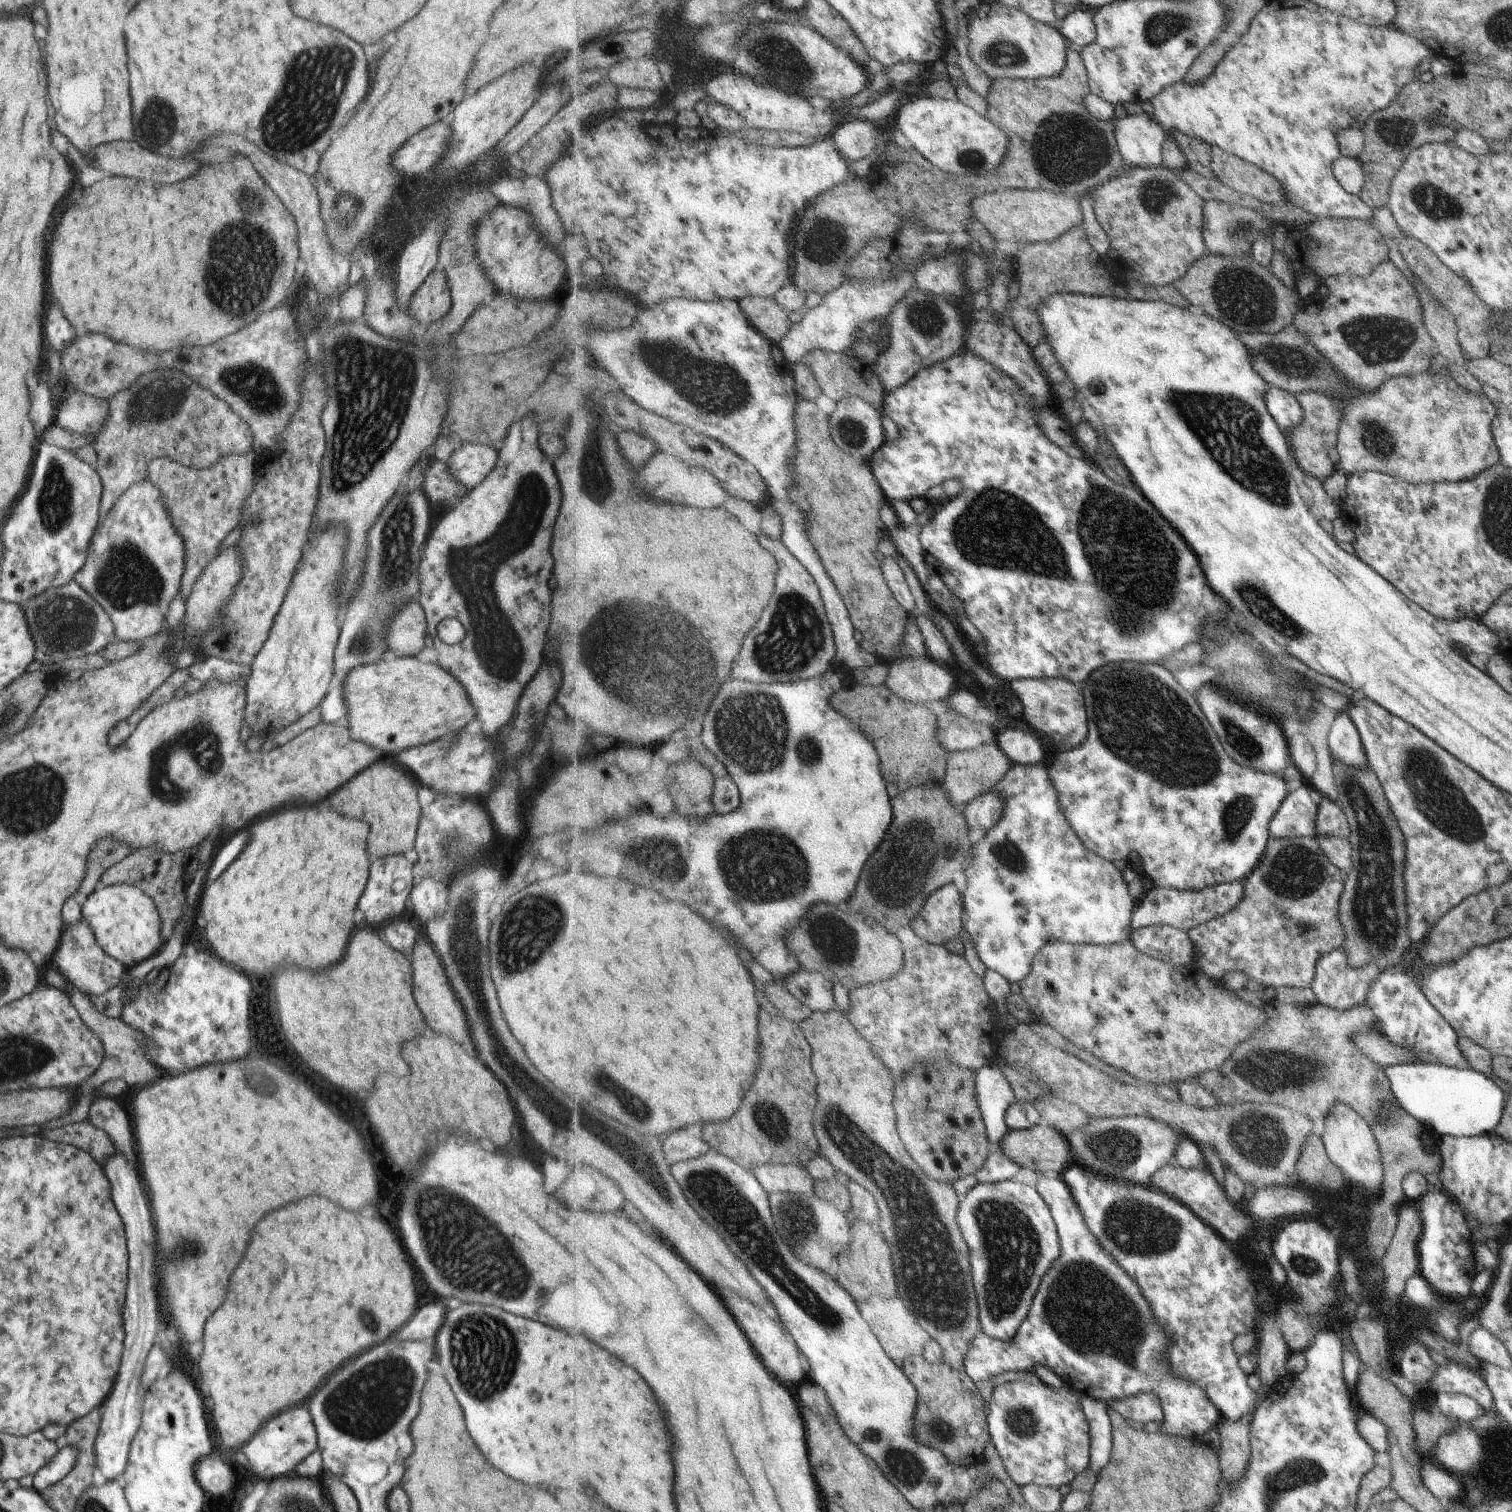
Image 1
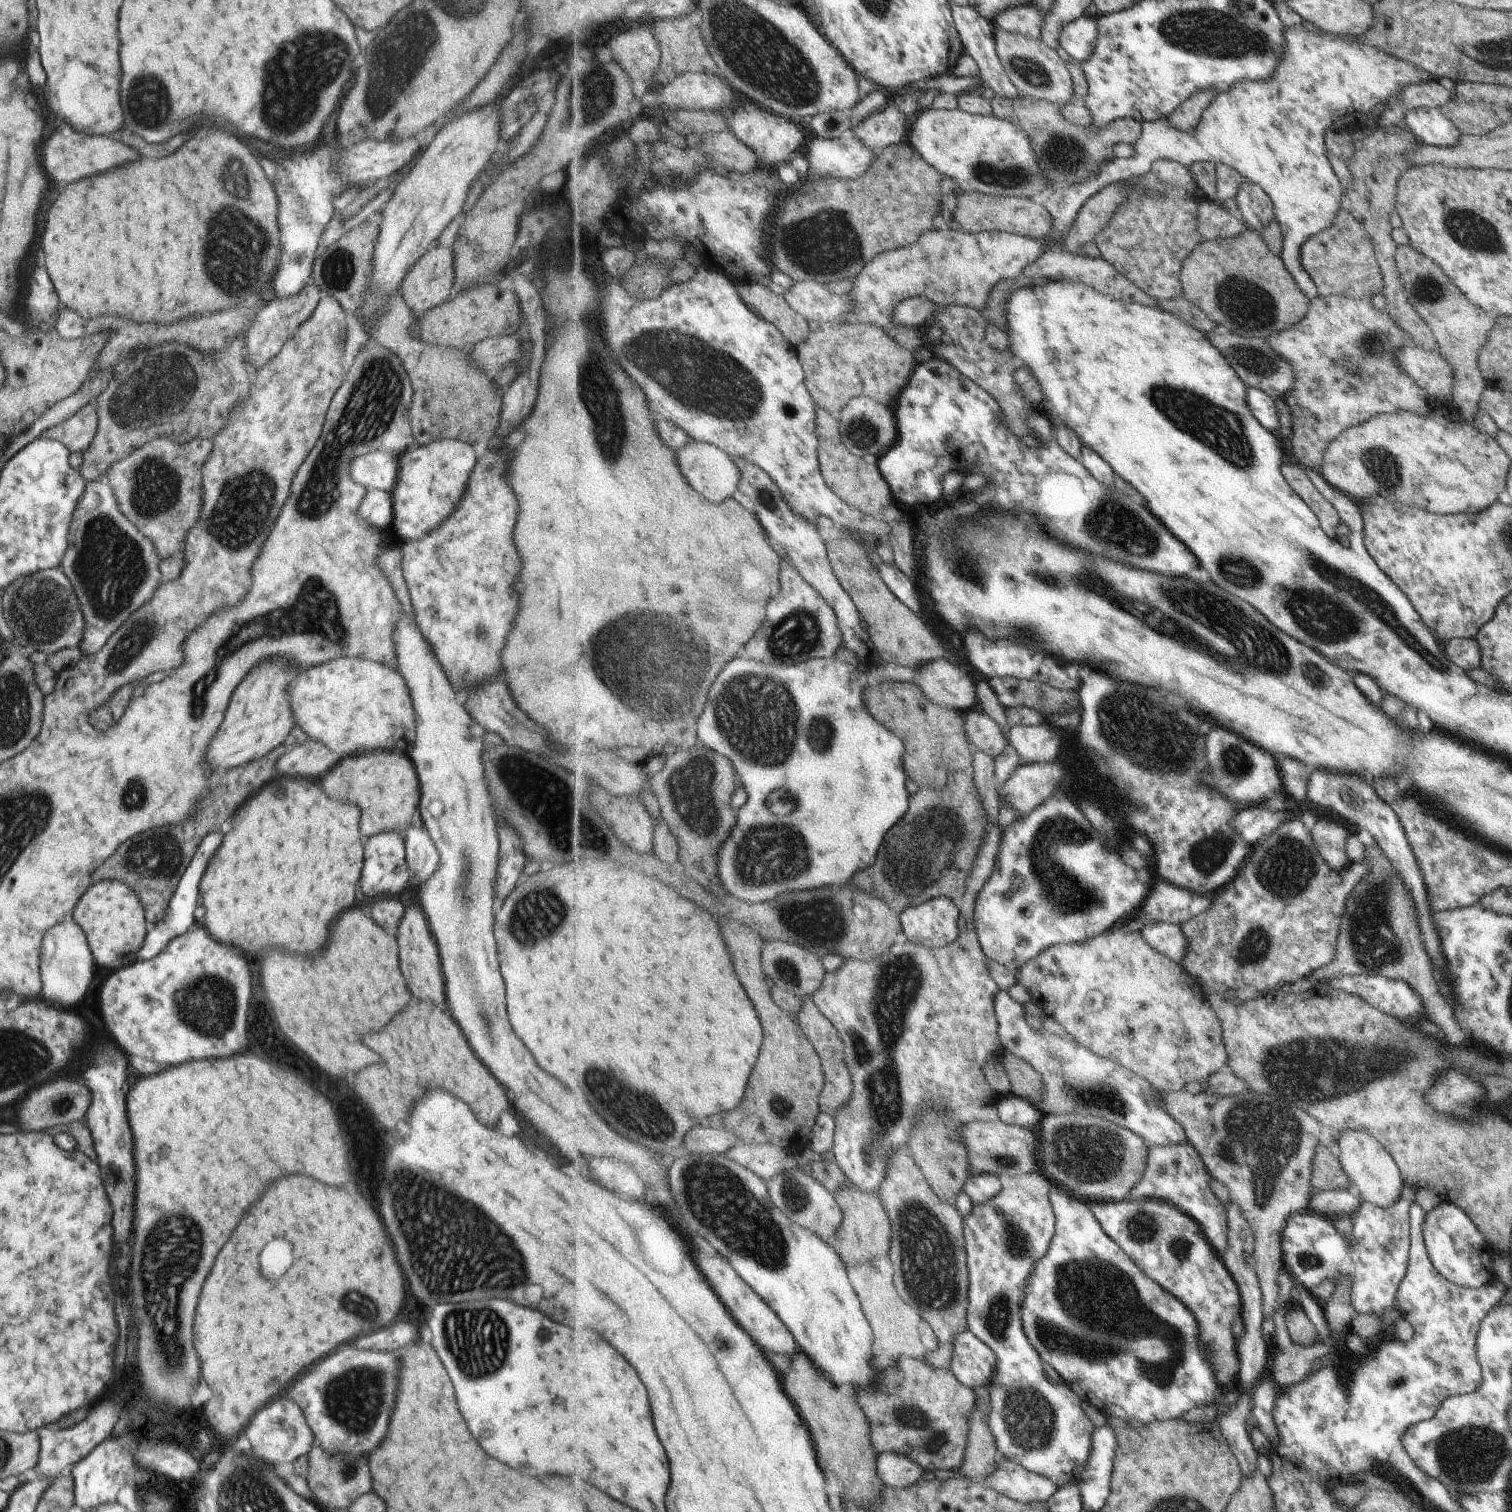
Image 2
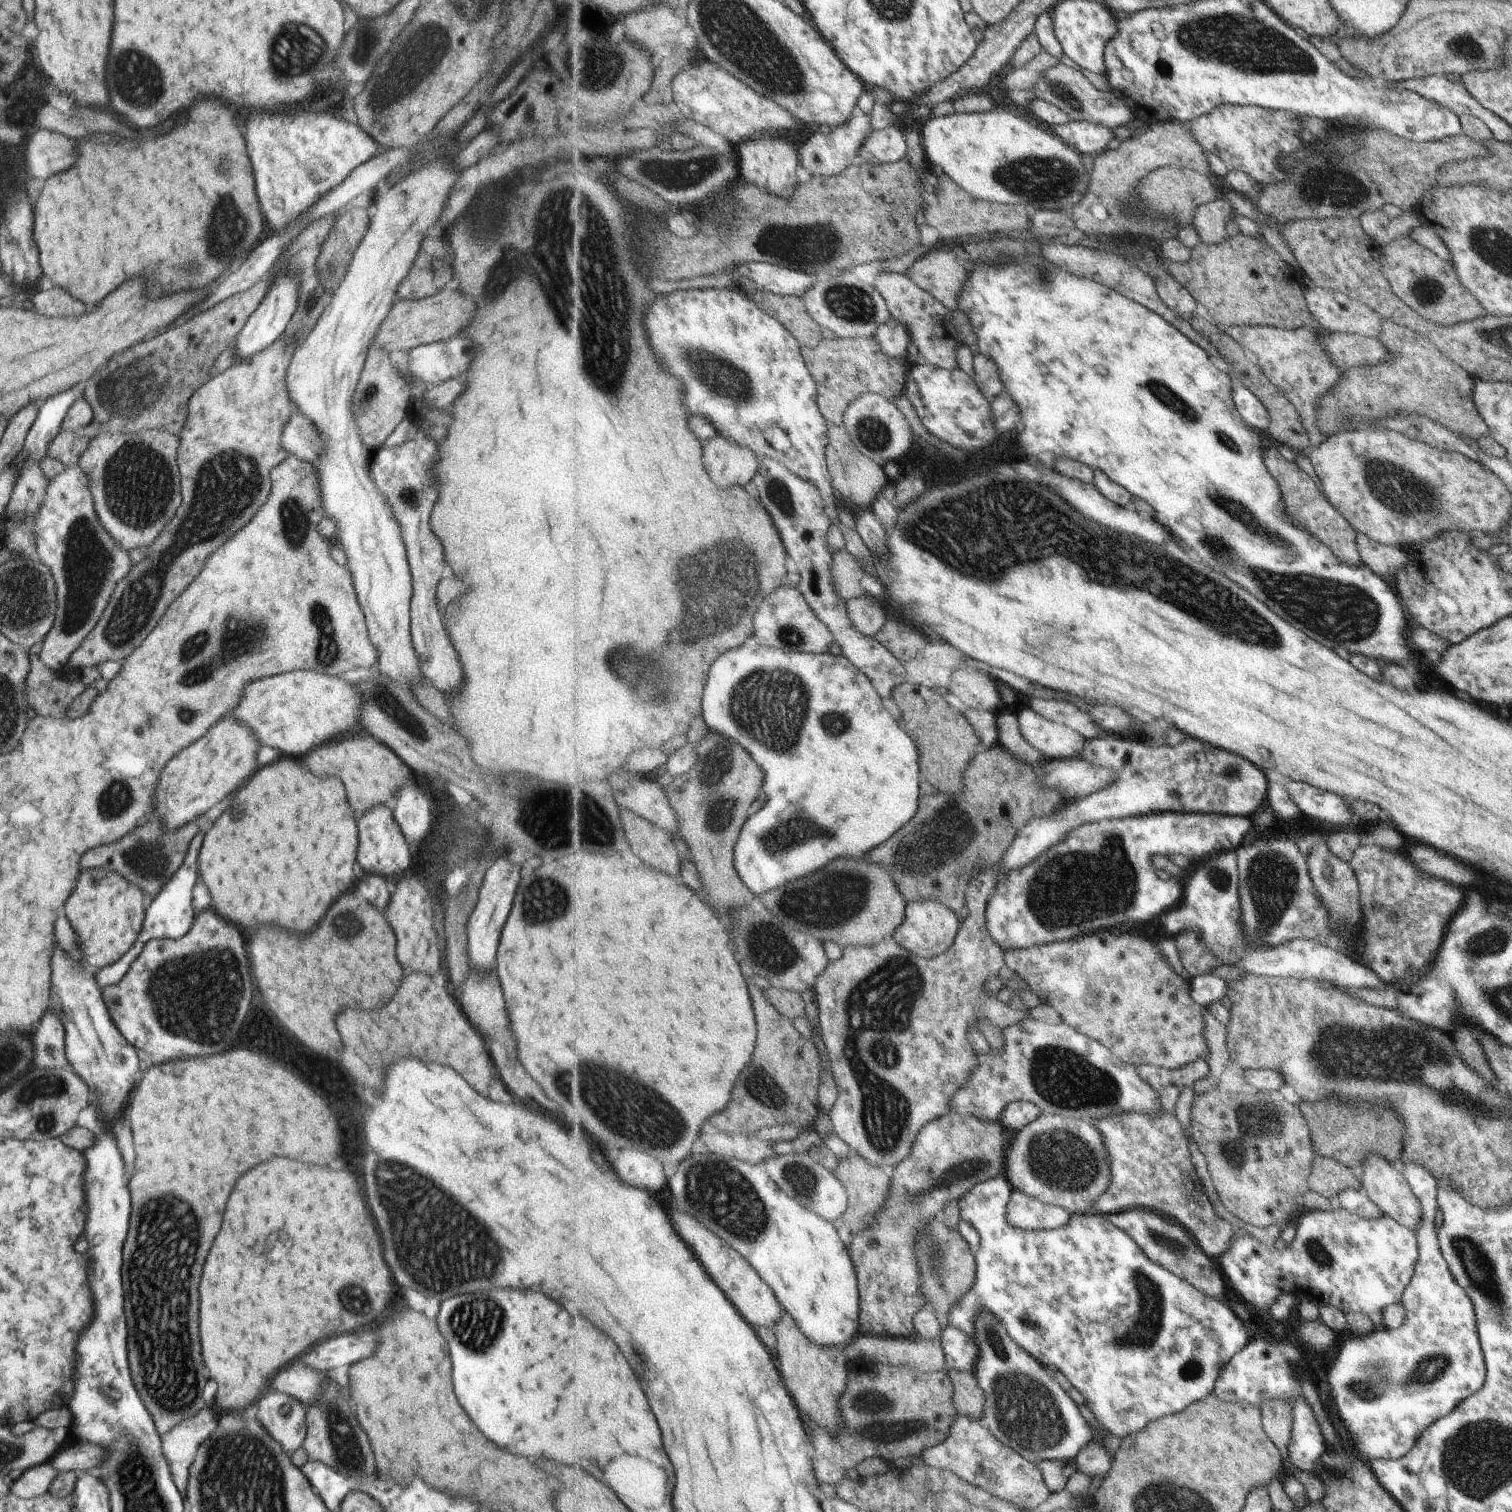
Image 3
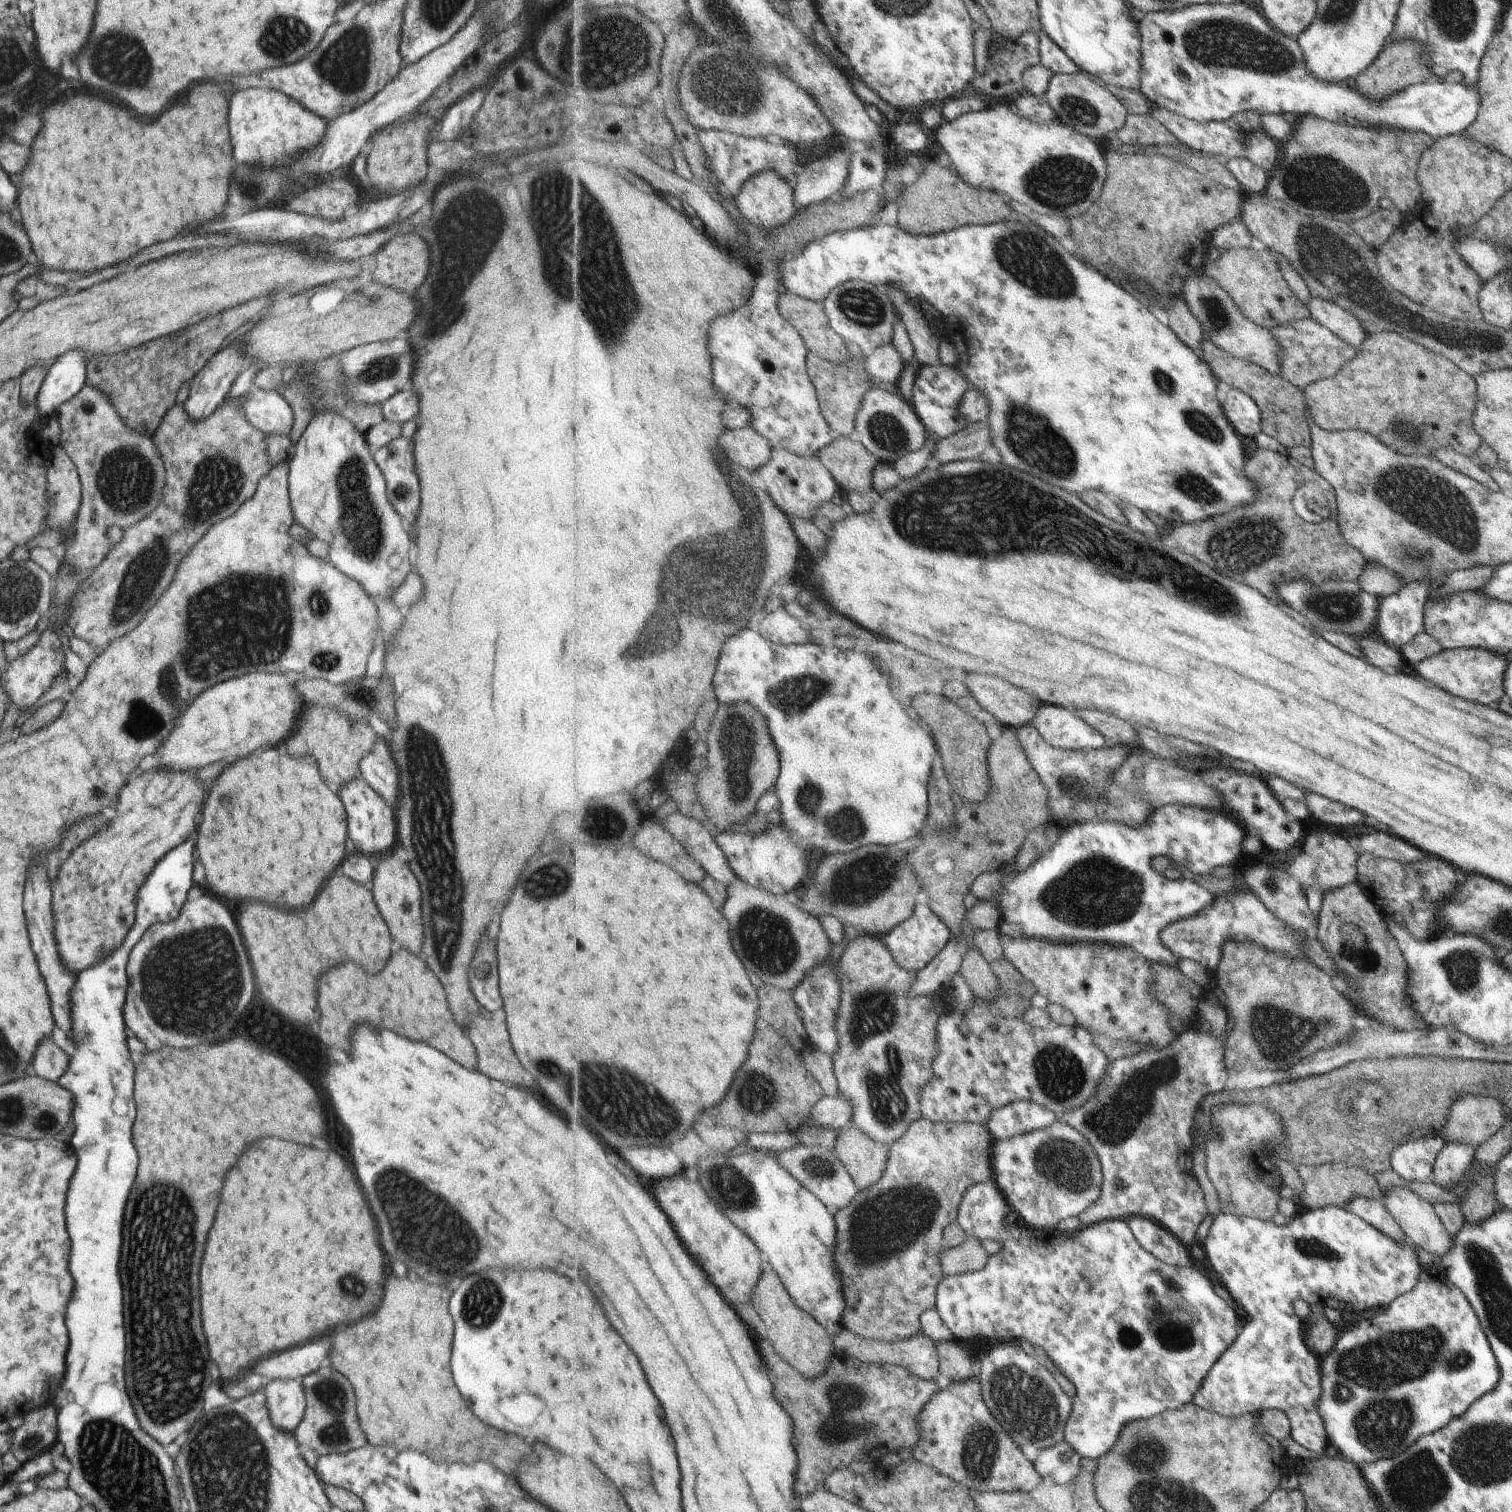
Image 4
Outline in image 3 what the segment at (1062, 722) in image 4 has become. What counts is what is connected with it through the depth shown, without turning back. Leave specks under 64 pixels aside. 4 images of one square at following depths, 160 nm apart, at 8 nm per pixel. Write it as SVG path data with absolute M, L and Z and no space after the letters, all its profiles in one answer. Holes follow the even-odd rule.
M1029 705L1018 714L1023 736L1048 759L1072 759L1080 756L1085 738L1076 730L1037 714Z

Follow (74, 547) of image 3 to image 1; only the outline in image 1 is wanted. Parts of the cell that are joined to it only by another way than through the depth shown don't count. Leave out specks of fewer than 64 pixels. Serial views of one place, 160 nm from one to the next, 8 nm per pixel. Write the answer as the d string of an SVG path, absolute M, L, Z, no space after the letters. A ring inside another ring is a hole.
M149 480L131 483L117 497L102 523L97 524L83 566L73 580L110 616L116 640L144 640L157 635L165 624L167 608L186 576L184 570L184 540L172 525L160 490Z

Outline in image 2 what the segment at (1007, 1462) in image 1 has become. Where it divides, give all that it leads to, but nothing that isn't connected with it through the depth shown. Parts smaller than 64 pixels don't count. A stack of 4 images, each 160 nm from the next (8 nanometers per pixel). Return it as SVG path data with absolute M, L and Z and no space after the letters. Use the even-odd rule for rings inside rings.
M1000 1190L992 1199L986 1200L984 1203L974 1205L973 1210L965 1218L965 1232L967 1232L967 1254L969 1254L969 1268L971 1268L971 1312L967 1314L969 1320L969 1330L988 1344L998 1358L996 1373L992 1382L989 1384L989 1413L986 1417L987 1426L993 1433L995 1440L995 1448L999 1449L1001 1456L1015 1461L1017 1464L1023 1465L1027 1470L1047 1477L1058 1484L1059 1488L1067 1486L1067 1484L1075 1483L1079 1479L1079 1473L1086 1470L1087 1463L1090 1462L1090 1456L1094 1447L1094 1432L1097 1426L1091 1422L1091 1418L1085 1414L1081 1400L1084 1400L1075 1390L1065 1382L1056 1379L1048 1369L1046 1362L1043 1360L1040 1352L1031 1344L1029 1337L1026 1335L1024 1322L1022 1321L1022 1308L1026 1302L1026 1288L1030 1276L1034 1274L1034 1270L1038 1262L1050 1250L1051 1239L1054 1238L1057 1228L1057 1216L1054 1211L1054 1205L1049 1196L1035 1196L1027 1190Z

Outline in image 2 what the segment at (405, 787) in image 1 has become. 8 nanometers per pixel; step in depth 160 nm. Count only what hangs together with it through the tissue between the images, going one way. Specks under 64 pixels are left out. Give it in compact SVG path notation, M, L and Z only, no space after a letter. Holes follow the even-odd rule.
M379 749L342 756L335 767L321 776L321 788L329 798L353 803L360 810L358 827L363 839L389 831L403 835L413 818L419 816L415 814L420 797L416 770L409 755L399 750Z

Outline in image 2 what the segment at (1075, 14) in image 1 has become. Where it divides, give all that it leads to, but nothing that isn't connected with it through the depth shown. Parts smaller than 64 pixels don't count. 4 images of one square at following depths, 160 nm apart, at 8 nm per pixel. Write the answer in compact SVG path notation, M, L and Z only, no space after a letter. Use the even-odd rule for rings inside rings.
M1087 15L1071 21L1060 36L1060 46L1077 62L1086 61L1094 54L1098 43L1098 20Z

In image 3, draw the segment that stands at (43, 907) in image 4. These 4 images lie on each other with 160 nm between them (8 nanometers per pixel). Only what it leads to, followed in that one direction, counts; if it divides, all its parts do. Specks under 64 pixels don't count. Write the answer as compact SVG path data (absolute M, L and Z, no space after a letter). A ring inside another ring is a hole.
M54 942L50 969L52 975L49 1002L51 1010L57 1010L56 1015L59 1020L63 1020L65 1060L90 1090L89 1104L93 1106L96 1116L103 1116L105 1123L113 1124L123 1106L123 1100L133 1088L133 1076L137 1072L139 1062L135 1048L121 1036L111 1022L92 969L83 964L77 965Z

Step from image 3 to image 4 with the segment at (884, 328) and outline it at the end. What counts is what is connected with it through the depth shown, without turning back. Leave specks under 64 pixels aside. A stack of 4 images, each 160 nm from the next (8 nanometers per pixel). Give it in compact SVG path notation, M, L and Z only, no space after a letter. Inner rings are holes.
M883 343L867 352L865 371L878 382L896 384L903 372L905 361L898 348L891 343Z

